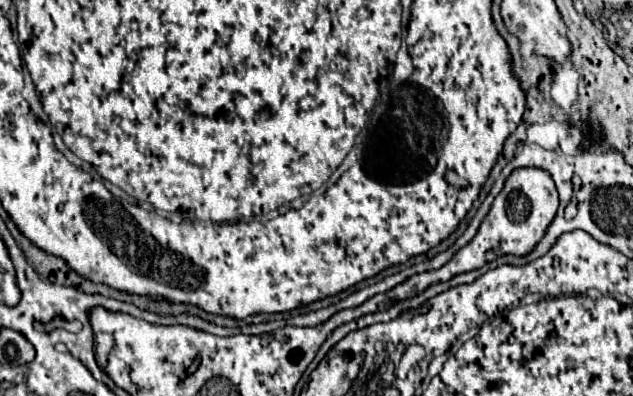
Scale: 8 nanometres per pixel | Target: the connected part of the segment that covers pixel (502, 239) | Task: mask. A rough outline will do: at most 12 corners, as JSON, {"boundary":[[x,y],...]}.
{"boundary":[[516,169],[472,243],[410,277],[406,297],[528,255],[558,211],[552,177]]}

